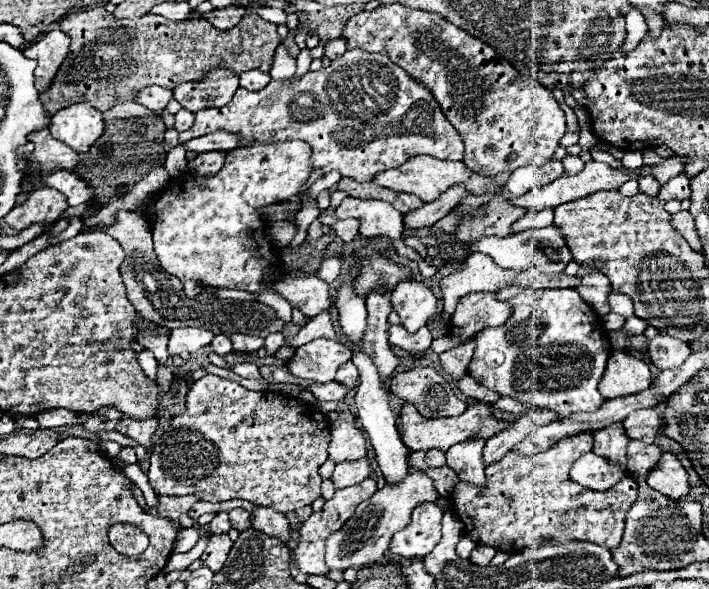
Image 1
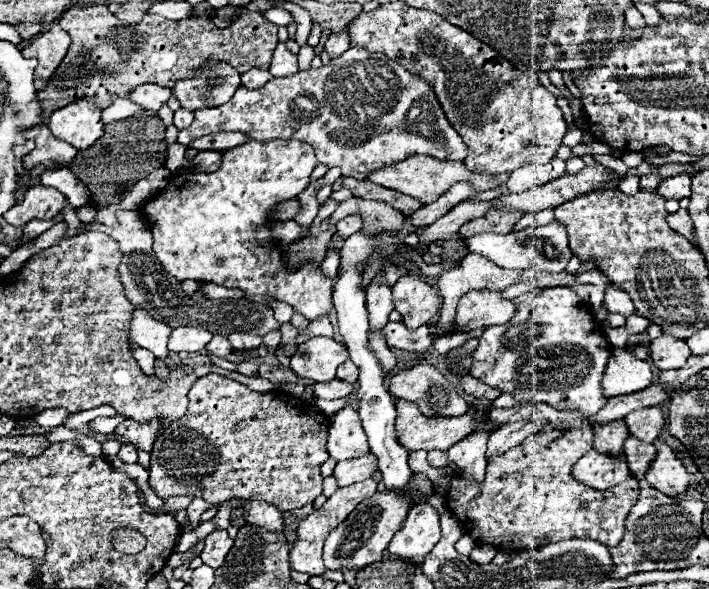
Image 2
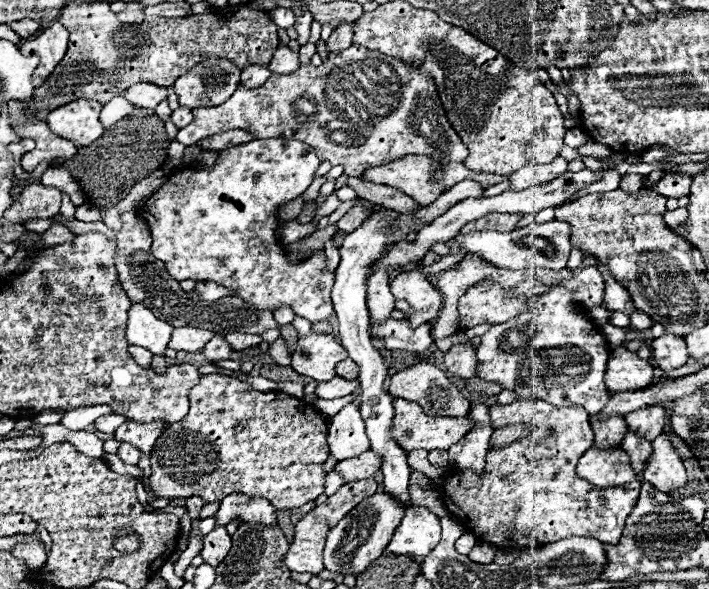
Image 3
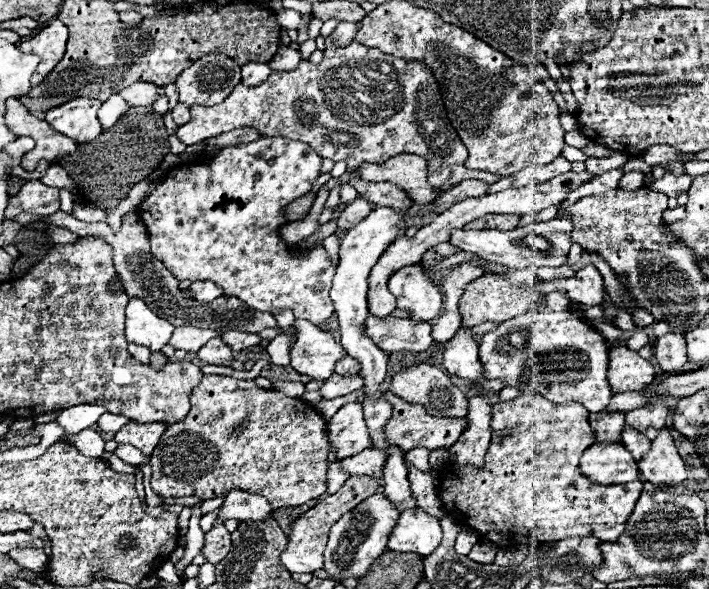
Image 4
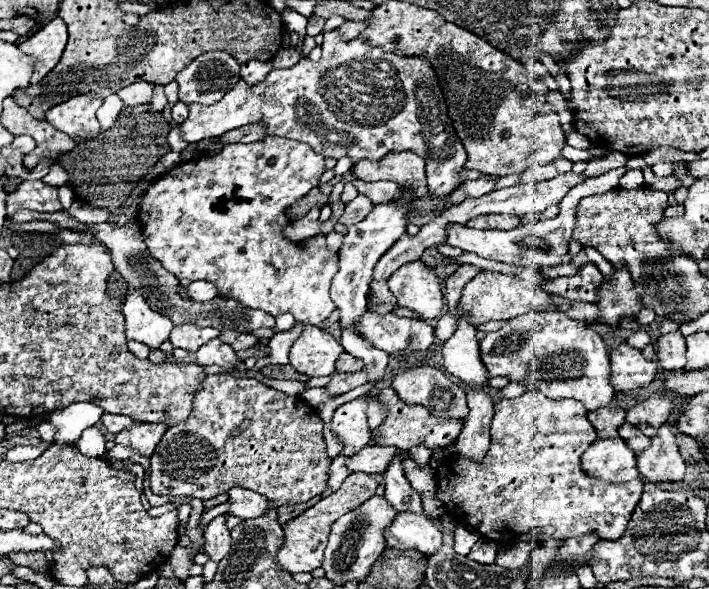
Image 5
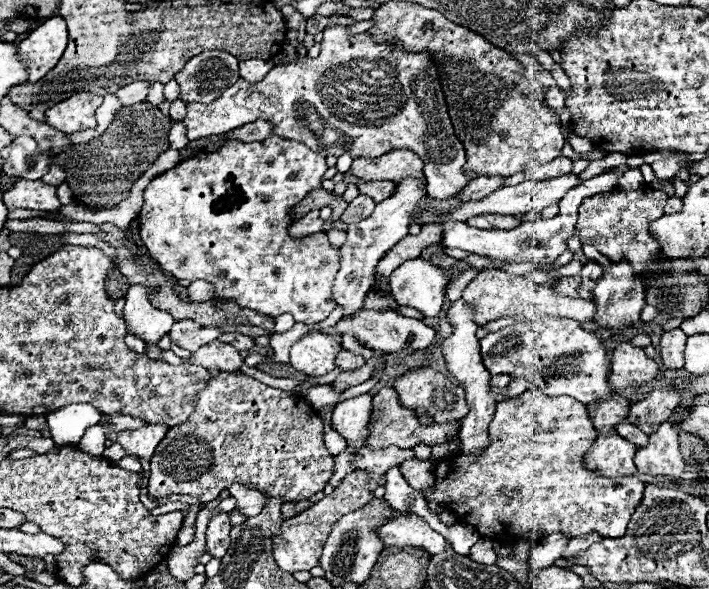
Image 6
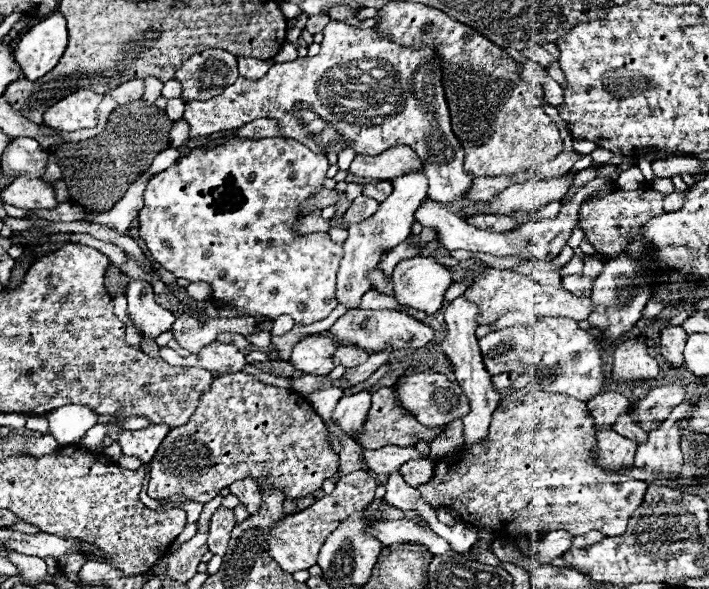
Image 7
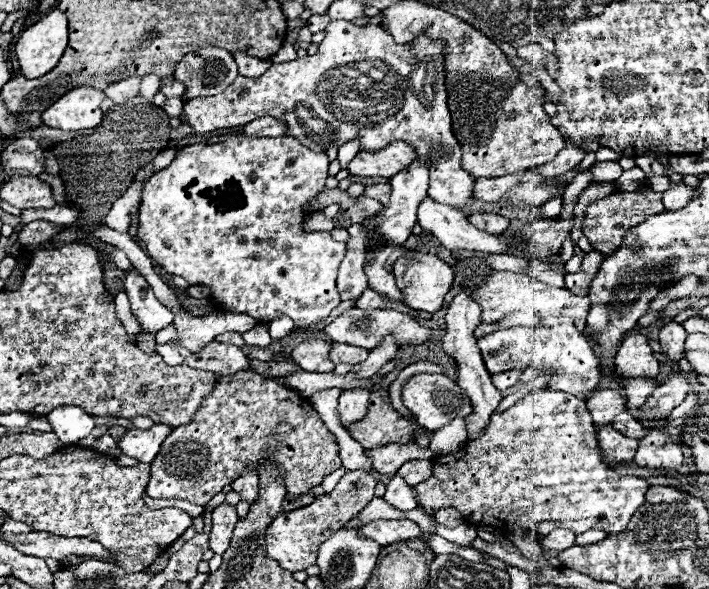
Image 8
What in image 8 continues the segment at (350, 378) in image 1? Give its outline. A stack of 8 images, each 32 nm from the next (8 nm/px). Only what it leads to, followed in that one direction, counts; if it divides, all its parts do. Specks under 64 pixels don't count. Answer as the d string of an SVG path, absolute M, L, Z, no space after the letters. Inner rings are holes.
M334 342L332 346L332 352L330 352L330 360L334 364L360 364L362 360L366 360L368 356L368 350L362 350L358 346L350 346L350 344L340 344L340 342Z

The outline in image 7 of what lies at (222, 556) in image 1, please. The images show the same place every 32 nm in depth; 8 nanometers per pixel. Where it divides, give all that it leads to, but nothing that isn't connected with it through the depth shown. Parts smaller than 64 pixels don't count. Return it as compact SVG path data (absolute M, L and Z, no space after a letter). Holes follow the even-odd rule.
M218 508L210 518L210 530L208 530L208 550L214 556L224 556L226 554L232 528L234 528L232 510Z

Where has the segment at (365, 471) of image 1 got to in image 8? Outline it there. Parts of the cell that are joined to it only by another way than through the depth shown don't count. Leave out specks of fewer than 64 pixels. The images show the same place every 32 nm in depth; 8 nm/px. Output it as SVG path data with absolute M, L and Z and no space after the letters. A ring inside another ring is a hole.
M416 442L410 444L386 444L384 448L366 450L372 462L372 470L378 474L396 474L398 468L408 460L430 460L434 454L430 450L420 450Z

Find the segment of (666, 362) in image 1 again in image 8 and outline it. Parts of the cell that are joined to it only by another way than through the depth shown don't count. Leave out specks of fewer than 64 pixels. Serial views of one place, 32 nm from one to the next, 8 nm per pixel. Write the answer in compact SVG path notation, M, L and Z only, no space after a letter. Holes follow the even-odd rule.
M666 324L660 330L660 346L662 346L662 354L666 354L672 362L680 362L682 354L684 354L684 342L686 342L686 330L682 328L682 324Z

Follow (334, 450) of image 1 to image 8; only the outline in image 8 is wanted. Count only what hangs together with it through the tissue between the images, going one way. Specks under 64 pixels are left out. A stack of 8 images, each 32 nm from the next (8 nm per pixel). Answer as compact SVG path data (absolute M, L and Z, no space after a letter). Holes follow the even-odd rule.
M362 388L344 390L338 400L338 408L336 408L342 426L348 428L350 424L362 420L362 416L366 414L368 402L370 402L370 390L362 390Z

